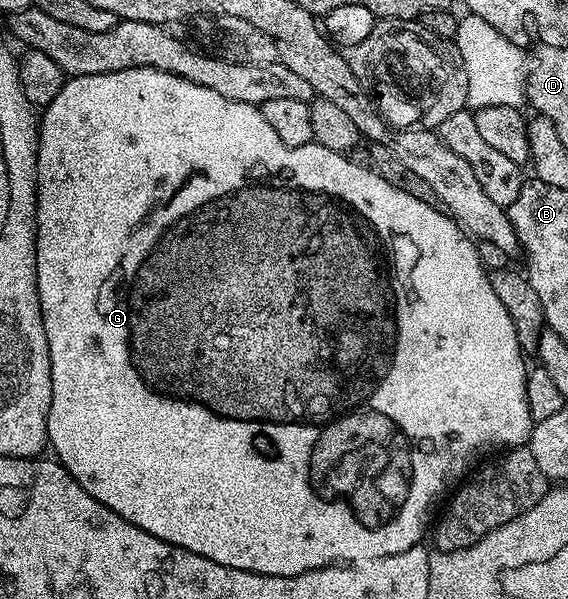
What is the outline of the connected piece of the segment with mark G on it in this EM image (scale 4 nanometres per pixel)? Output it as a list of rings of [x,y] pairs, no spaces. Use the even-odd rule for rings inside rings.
[[[128,68],[128,69],[127,69],[127,70],[119,70],[119,71],[118,71],[118,72],[112,72],[112,73],[111,73],[111,74],[91,74],[91,75],[90,75],[90,76],[74,76],[74,77],[72,77],[72,78],[69,78],[69,79],[66,79],[66,81],[65,81],[65,85],[64,85],[64,86],[63,86],[63,90],[59,90],[59,95],[58,95],[58,96],[57,96],[57,97],[56,97],[56,98],[55,98],[55,102],[51,102],[51,103],[50,103],[50,104],[49,104],[49,105],[48,105],[48,106],[46,106],[46,108],[44,108],[44,110],[43,110],[43,111],[42,111],[42,112],[41,112],[41,113],[40,113],[40,116],[39,116],[39,142],[38,142],[38,143],[37,143],[37,214],[36,214],[36,217],[35,217],[35,223],[36,223],[36,225],[37,225],[37,237],[36,237],[36,238],[35,238],[35,274],[36,274],[36,275],[37,275],[37,293],[38,293],[38,294],[39,294],[39,306],[40,306],[40,307],[41,307],[41,317],[42,317],[42,318],[43,318],[43,330],[44,330],[44,331],[45,331],[45,337],[46,337],[46,338],[47,338],[47,346],[48,346],[48,347],[49,347],[49,361],[50,361],[50,362],[51,362],[51,410],[50,410],[50,411],[49,411],[49,413],[48,413],[48,414],[47,414],[47,444],[48,444],[48,447],[49,447],[49,448],[50,448],[50,449],[51,449],[51,452],[52,452],[52,448],[53,448],[53,452],[54,452],[54,453],[53,453],[53,452],[52,452],[52,455],[53,455],[53,456],[54,456],[54,457],[56,457],[56,459],[57,459],[57,460],[58,460],[58,461],[59,461],[59,463],[61,463],[61,464],[62,464],[62,465],[63,465],[63,467],[65,467],[65,468],[66,468],[66,469],[67,469],[67,471],[69,471],[69,473],[70,473],[70,474],[71,474],[71,476],[72,476],[72,477],[73,477],[73,478],[75,478],[75,482],[79,482],[79,486],[83,486],[83,490],[87,490],[87,494],[91,494],[91,498],[95,498],[95,499],[96,499],[96,500],[98,500],[98,501],[99,501],[99,502],[103,502],[103,506],[107,506],[107,507],[108,507],[108,508],[110,508],[110,509],[111,509],[111,510],[115,510],[115,514],[119,514],[119,518],[127,518],[127,522],[131,522],[131,523],[132,523],[132,524],[134,524],[134,525],[135,525],[135,526],[139,526],[139,530],[143,530],[143,531],[144,531],[144,532],[146,532],[146,533],[147,533],[147,534],[151,534],[151,535],[152,535],[152,536],[154,536],[154,537],[155,537],[155,538],[159,538],[159,539],[160,539],[160,540],[162,540],[162,541],[163,541],[163,542],[167,542],[167,543],[168,543],[168,544],[173,544],[173,545],[174,545],[174,546],[176,546],[176,547],[177,547],[177,548],[182,548],[182,549],[183,549],[183,550],[191,550],[191,554],[199,554],[199,555],[200,555],[200,556],[202,556],[202,557],[203,557],[203,558],[211,558],[211,562],[219,562],[219,566],[231,566],[231,567],[232,567],[232,568],[234,568],[234,569],[235,569],[235,570],[251,570],[251,571],[252,571],[252,572],[254,572],[254,573],[255,573],[255,574],[267,574],[267,575],[268,575],[268,576],[298,576],[298,575],[299,575],[299,574],[303,574],[303,573],[304,573],[304,572],[310,572],[310,571],[311,571],[311,570],[319,570],[319,569],[320,569],[320,568],[330,568],[330,566],[331,566],[331,565],[333,565],[333,564],[347,564],[347,563],[350,563],[350,562],[364,562],[364,561],[366,561],[366,560],[378,560],[378,559],[379,559],[379,558],[387,558],[387,557],[388,557],[388,556],[394,556],[394,555],[395,555],[395,554],[403,554],[403,550],[411,550],[411,549],[412,549],[412,548],[413,548],[413,547],[415,547],[415,545],[417,545],[417,544],[419,544],[419,543],[422,543],[422,540],[423,540],[423,537],[421,537],[421,535],[423,535],[423,534],[424,534],[424,532],[425,532],[425,527],[427,527],[427,526],[428,526],[428,524],[429,524],[429,520],[428,520],[428,518],[427,518],[427,517],[425,517],[425,515],[427,515],[427,514],[428,514],[428,512],[429,512],[429,511],[431,511],[431,510],[432,510],[432,508],[433,508],[433,503],[435,503],[435,502],[436,502],[436,500],[437,500],[437,499],[439,499],[439,498],[440,498],[440,496],[441,496],[441,495],[443,495],[443,494],[444,494],[444,492],[445,492],[445,487],[447,487],[447,486],[448,486],[448,484],[453,484],[453,483],[454,483],[454,484],[453,484],[453,485],[456,485],[456,484],[457,484],[457,483],[458,483],[458,481],[460,481],[460,480],[461,480],[461,479],[462,479],[462,477],[464,477],[464,476],[465,476],[465,475],[466,475],[466,473],[465,473],[465,474],[464,474],[464,472],[465,472],[465,471],[467,471],[467,470],[468,470],[468,468],[469,468],[469,467],[471,467],[471,466],[472,466],[472,464],[473,464],[473,463],[475,463],[475,462],[476,462],[476,460],[477,460],[477,459],[479,459],[479,458],[480,458],[480,456],[481,456],[481,455],[483,455],[483,454],[484,454],[484,452],[489,452],[489,451],[491,451],[491,450],[492,450],[492,448],[501,448],[501,449],[500,449],[500,450],[512,450],[512,449],[515,449],[515,448],[519,448],[519,447],[522,447],[522,445],[524,445],[524,444],[525,444],[525,443],[526,443],[526,441],[528,441],[528,439],[529,439],[529,433],[530,433],[530,432],[532,432],[532,431],[533,431],[533,426],[534,426],[534,423],[535,423],[535,421],[534,421],[534,418],[533,418],[533,414],[532,414],[532,412],[530,412],[530,410],[529,410],[529,381],[530,381],[530,377],[529,377],[529,376],[528,376],[528,375],[526,375],[526,376],[525,376],[525,361],[527,361],[527,360],[526,360],[526,357],[525,357],[525,356],[524,356],[524,355],[523,355],[523,351],[522,351],[522,349],[521,349],[521,346],[520,346],[520,344],[519,344],[519,342],[518,342],[518,341],[517,341],[517,336],[516,336],[516,326],[515,326],[515,325],[514,325],[514,324],[513,324],[513,322],[512,322],[512,318],[510,318],[510,317],[509,317],[509,316],[508,316],[508,312],[507,312],[507,310],[506,310],[506,309],[505,309],[505,308],[504,308],[504,306],[503,306],[503,303],[501,303],[501,301],[500,301],[500,300],[499,300],[499,297],[498,297],[498,295],[497,295],[497,294],[495,294],[495,290],[494,290],[494,289],[493,289],[493,288],[492,288],[492,282],[491,282],[491,280],[490,280],[490,273],[489,273],[489,272],[488,272],[488,271],[486,271],[486,269],[485,269],[485,267],[484,267],[484,265],[482,265],[482,264],[481,264],[481,262],[480,262],[480,256],[479,256],[479,254],[478,254],[478,253],[477,253],[477,244],[476,244],[476,243],[474,243],[474,241],[473,241],[473,240],[472,240],[472,239],[470,239],[470,237],[469,237],[469,236],[468,236],[468,235],[466,235],[466,233],[464,233],[464,232],[462,232],[462,231],[461,231],[461,226],[460,226],[460,224],[458,224],[458,223],[457,223],[457,221],[456,221],[456,220],[454,220],[454,219],[453,219],[453,217],[452,217],[452,216],[450,216],[450,215],[449,215],[449,213],[448,213],[448,212],[446,212],[446,211],[444,211],[444,210],[442,210],[442,209],[441,209],[441,208],[432,208],[432,207],[431,207],[431,206],[427,206],[427,202],[419,202],[419,198],[415,198],[415,197],[414,197],[414,196],[412,196],[412,195],[411,195],[411,194],[407,194],[407,193],[406,193],[406,192],[404,192],[404,191],[403,191],[403,190],[399,190],[399,189],[398,189],[398,188],[396,188],[396,187],[395,187],[395,186],[391,186],[391,182],[387,182],[387,181],[386,181],[386,180],[384,180],[384,179],[383,179],[383,178],[382,178],[382,176],[380,176],[380,175],[379,175],[379,173],[378,173],[378,172],[375,172],[375,171],[373,171],[373,169],[372,169],[372,167],[369,167],[369,166],[366,166],[366,165],[365,165],[365,164],[364,164],[364,163],[362,163],[362,164],[363,164],[363,165],[361,165],[361,164],[356,164],[356,162],[355,162],[355,161],[353,161],[353,160],[349,160],[349,159],[353,159],[353,158],[350,158],[350,157],[349,157],[349,156],[348,156],[348,155],[346,155],[346,153],[343,153],[343,152],[336,152],[336,151],[335,151],[335,150],[327,150],[327,146],[319,146],[319,145],[318,145],[318,144],[314,144],[314,143],[312,143],[312,144],[308,144],[308,145],[307,145],[307,146],[295,146],[295,147],[294,147],[294,148],[289,148],[289,147],[288,147],[288,146],[287,146],[287,142],[282,142],[282,140],[281,140],[281,139],[280,139],[280,138],[278,138],[278,136],[276,136],[276,134],[275,134],[275,130],[271,130],[271,125],[270,125],[270,124],[268,124],[268,123],[267,123],[267,118],[263,118],[263,114],[262,114],[262,113],[261,113],[261,110],[260,110],[260,107],[258,107],[258,105],[255,105],[255,104],[248,104],[248,103],[247,103],[247,102],[231,102],[231,98],[223,98],[223,94],[215,94],[215,90],[207,90],[207,86],[199,86],[199,85],[198,85],[198,84],[196,84],[196,83],[195,83],[195,82],[187,82],[187,78],[179,78],[179,77],[178,77],[178,76],[176,76],[176,75],[175,75],[175,74],[171,74],[171,73],[170,73],[170,72],[164,72],[164,71],[163,71],[163,70],[155,70],[155,69],[154,69],[154,68]]]

